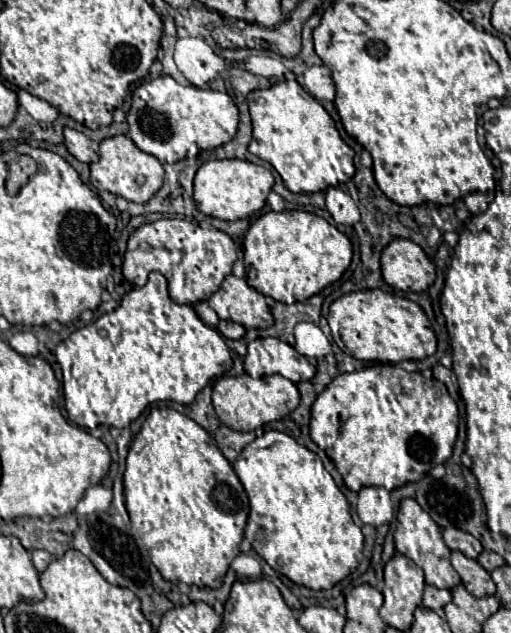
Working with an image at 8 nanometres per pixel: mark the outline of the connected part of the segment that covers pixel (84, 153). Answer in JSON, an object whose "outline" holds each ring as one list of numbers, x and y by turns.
{"outline":[[64,129,64,145,78,161,84,161,84,163,98,161,96,151,92,149,92,141,76,129]]}

